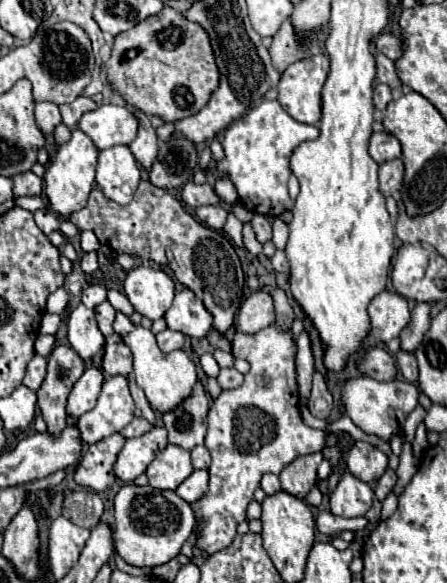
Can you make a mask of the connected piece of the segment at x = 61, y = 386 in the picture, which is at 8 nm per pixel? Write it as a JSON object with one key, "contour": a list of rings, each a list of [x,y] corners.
{"contour":[[[57,345],[47,359],[47,377],[37,391],[37,405],[47,423],[47,433],[55,439],[67,427],[67,397],[73,383],[85,371],[83,359],[75,353],[75,349],[67,345]]]}

